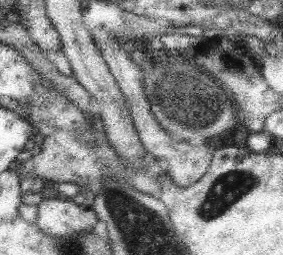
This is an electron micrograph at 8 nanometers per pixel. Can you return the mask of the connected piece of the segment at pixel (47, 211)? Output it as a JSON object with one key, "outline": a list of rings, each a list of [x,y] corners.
{"outline":[[[48,198],[36,204],[35,225],[50,237],[68,238],[90,231],[96,221],[98,218],[90,207],[77,205],[68,198]]]}

